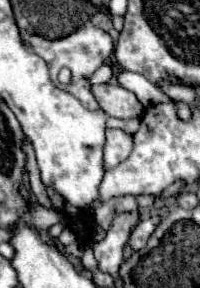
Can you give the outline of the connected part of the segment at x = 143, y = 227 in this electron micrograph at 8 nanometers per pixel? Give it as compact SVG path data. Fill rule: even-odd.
M149 218L149 220L141 220L137 226L135 226L135 230L131 232L131 238L129 238L129 246L133 248L133 250L141 250L145 244L147 244L147 240L149 240L149 236L155 232L155 224L153 224L153 220Z

